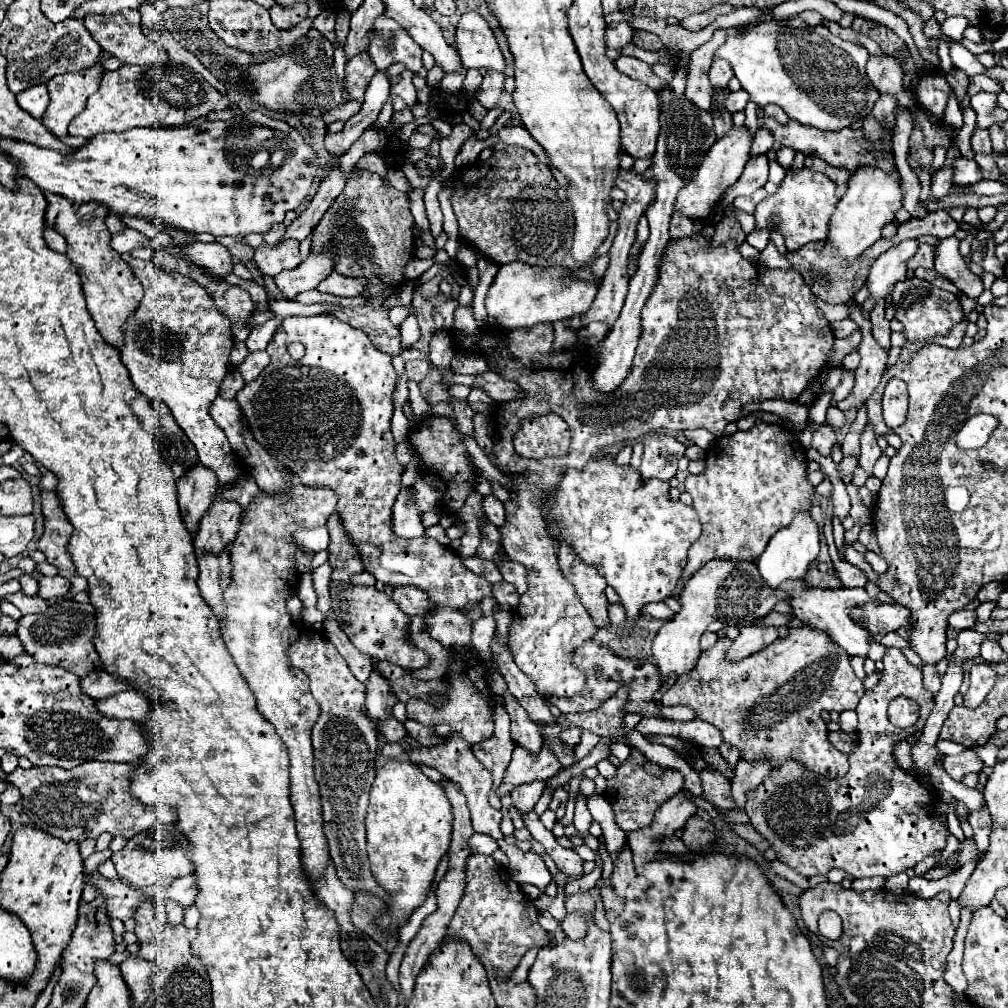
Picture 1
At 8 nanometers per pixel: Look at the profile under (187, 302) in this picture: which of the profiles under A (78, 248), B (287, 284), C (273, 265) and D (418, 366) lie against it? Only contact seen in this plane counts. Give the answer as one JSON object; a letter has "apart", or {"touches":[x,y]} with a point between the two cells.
{"A":{"touches":[138,304]},"B":"apart","C":"apart","D":"apart"}

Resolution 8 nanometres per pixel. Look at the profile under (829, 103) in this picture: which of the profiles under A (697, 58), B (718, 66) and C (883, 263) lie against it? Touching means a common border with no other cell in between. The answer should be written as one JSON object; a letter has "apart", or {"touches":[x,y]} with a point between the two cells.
{"A":{"touches":[721,45]},"B":{"touches":[728,63]},"C":"apart"}

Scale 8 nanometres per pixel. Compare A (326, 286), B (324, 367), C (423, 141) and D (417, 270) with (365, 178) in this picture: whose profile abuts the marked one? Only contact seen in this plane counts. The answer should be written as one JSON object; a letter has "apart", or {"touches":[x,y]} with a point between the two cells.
{"A":{"touches":[352,277]},"B":{"touches":[362,331]},"C":"apart","D":{"touches":[404,269]}}

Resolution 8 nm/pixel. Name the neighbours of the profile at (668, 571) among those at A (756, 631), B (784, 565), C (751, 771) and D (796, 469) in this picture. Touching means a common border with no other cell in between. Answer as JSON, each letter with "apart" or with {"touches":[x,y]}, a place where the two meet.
{"A":"apart","B":"apart","C":"apart","D":{"touches":[689,547]}}

